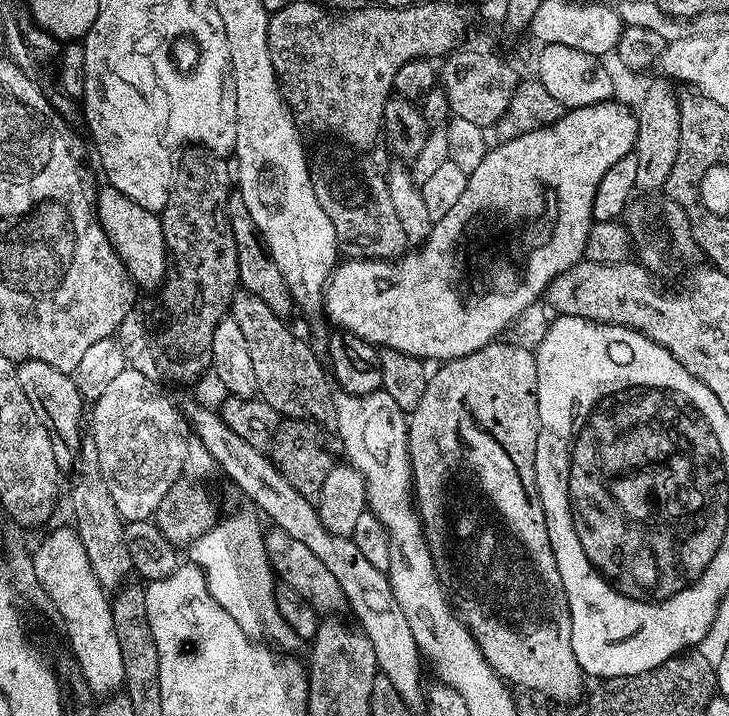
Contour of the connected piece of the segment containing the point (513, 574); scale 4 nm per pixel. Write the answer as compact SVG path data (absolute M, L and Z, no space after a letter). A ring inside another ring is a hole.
M493 342L482 346L482 350L474 350L474 354L466 354L462 358L443 361L437 372L428 377L426 394L422 394L422 402L411 409L408 422L408 460L412 464L412 483L414 500L418 505L418 517L422 523L424 539L432 552L437 576L441 585L449 593L456 592L460 599L463 621L476 639L486 662L501 680L509 685L521 684L532 692L548 692L554 700L576 700L584 688L585 673L580 671L580 663L574 658L572 649L572 623L568 617L568 601L564 599L564 589L560 587L560 575L554 562L554 550L550 546L548 527L544 511L540 505L540 492L536 488L536 476L532 467L536 464L536 444L541 443L540 419L538 418L538 366L533 349L523 348L520 344L500 344Z

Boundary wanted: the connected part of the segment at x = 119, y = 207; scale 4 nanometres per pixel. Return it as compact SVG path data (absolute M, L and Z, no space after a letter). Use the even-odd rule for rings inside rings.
M104 186L96 193L96 213L100 219L102 230L112 244L112 249L126 266L133 284L137 289L159 289L165 280L165 272L170 263L170 255L163 240L163 230L160 217L155 212L138 206L126 194L117 188Z

